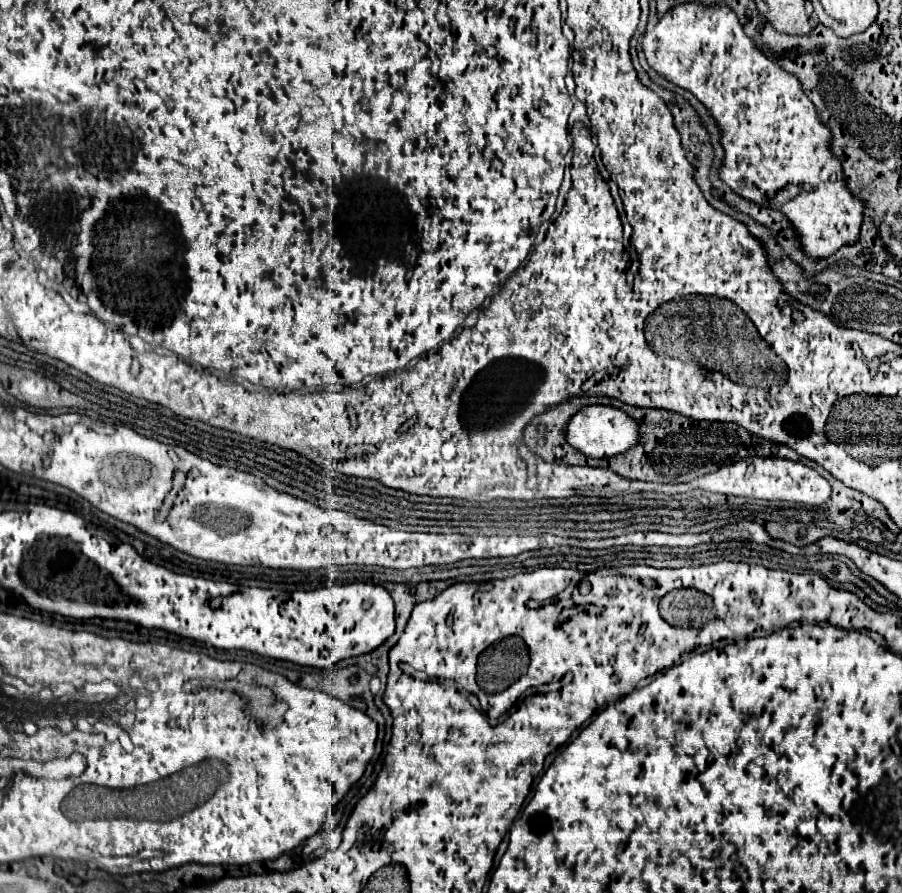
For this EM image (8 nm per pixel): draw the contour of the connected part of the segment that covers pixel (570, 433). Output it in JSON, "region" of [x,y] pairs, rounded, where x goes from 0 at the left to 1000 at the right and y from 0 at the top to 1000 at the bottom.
{"region":[[[650,455],[645,461],[634,466],[627,479],[627,493],[639,504],[656,513],[676,513],[707,497],[707,475],[690,459],[678,455]]]}

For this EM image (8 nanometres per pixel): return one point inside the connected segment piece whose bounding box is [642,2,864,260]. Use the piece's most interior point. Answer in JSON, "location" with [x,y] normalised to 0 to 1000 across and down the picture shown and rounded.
{"location":[856,153]}

